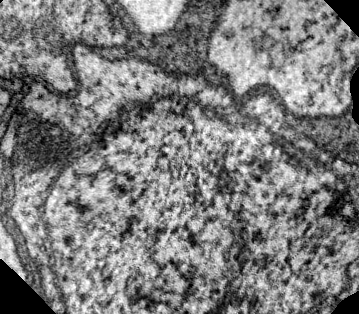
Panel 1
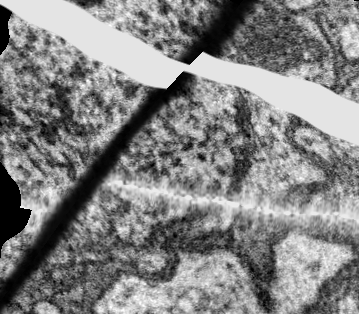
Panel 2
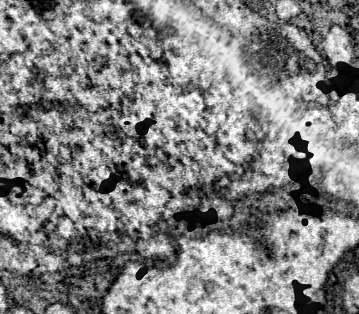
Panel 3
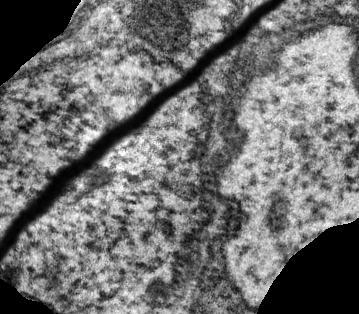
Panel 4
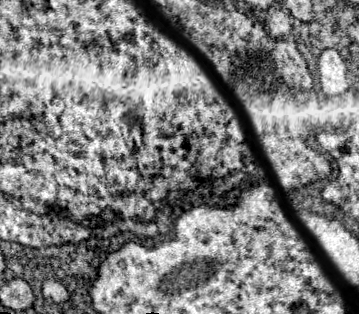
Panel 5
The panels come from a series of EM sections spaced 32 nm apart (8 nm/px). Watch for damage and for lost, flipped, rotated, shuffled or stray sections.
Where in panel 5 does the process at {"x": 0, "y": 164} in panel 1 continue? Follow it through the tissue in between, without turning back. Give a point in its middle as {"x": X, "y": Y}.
{"x": 279, "y": 22}

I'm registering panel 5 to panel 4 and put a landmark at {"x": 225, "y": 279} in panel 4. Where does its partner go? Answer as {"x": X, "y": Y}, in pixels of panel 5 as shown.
{"x": 104, "y": 259}

